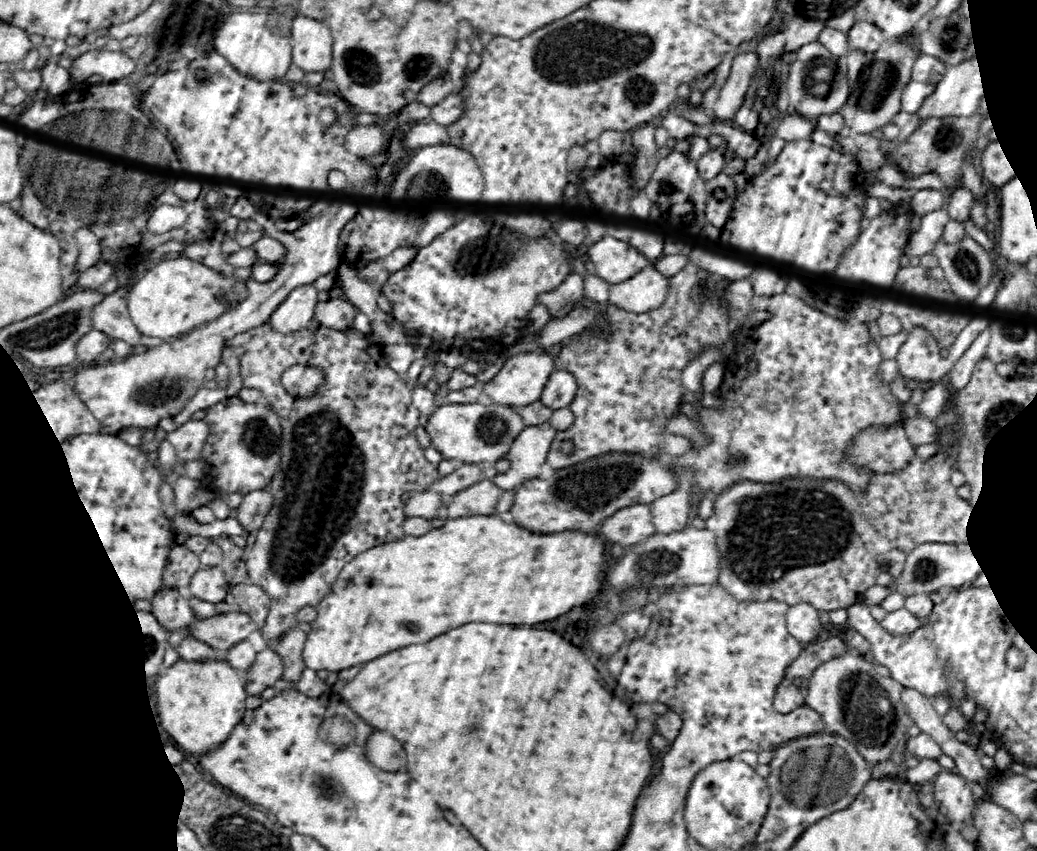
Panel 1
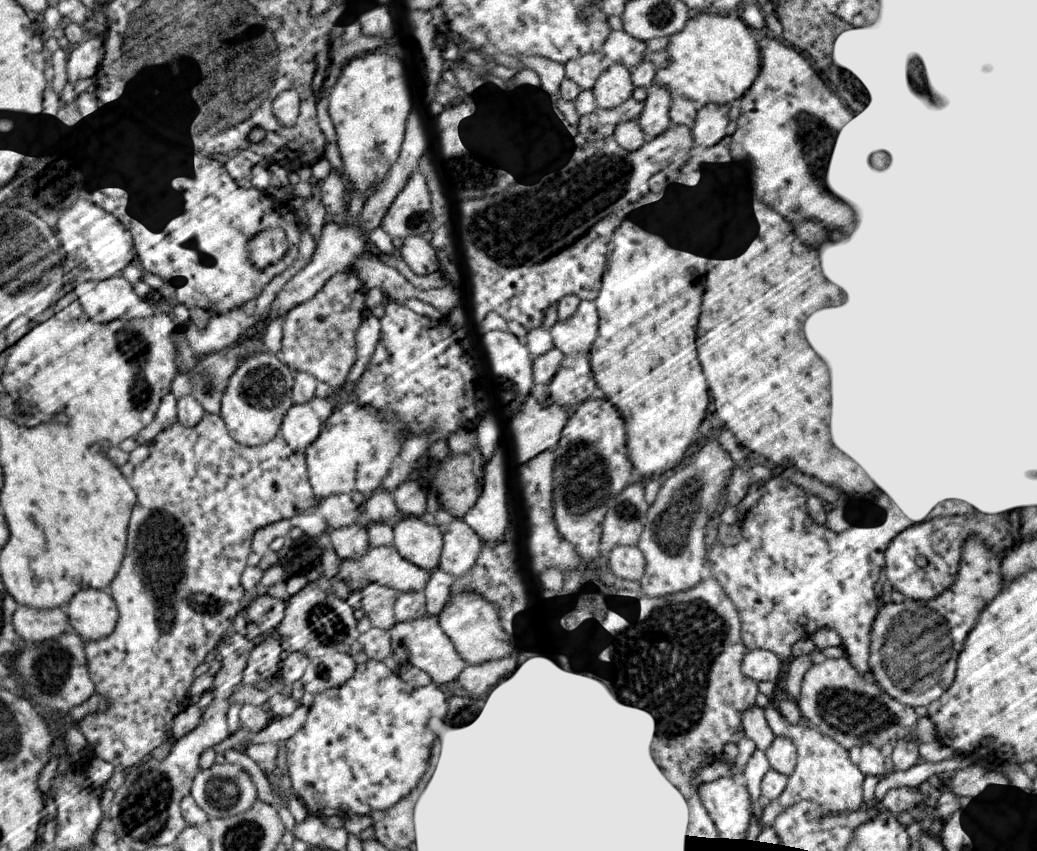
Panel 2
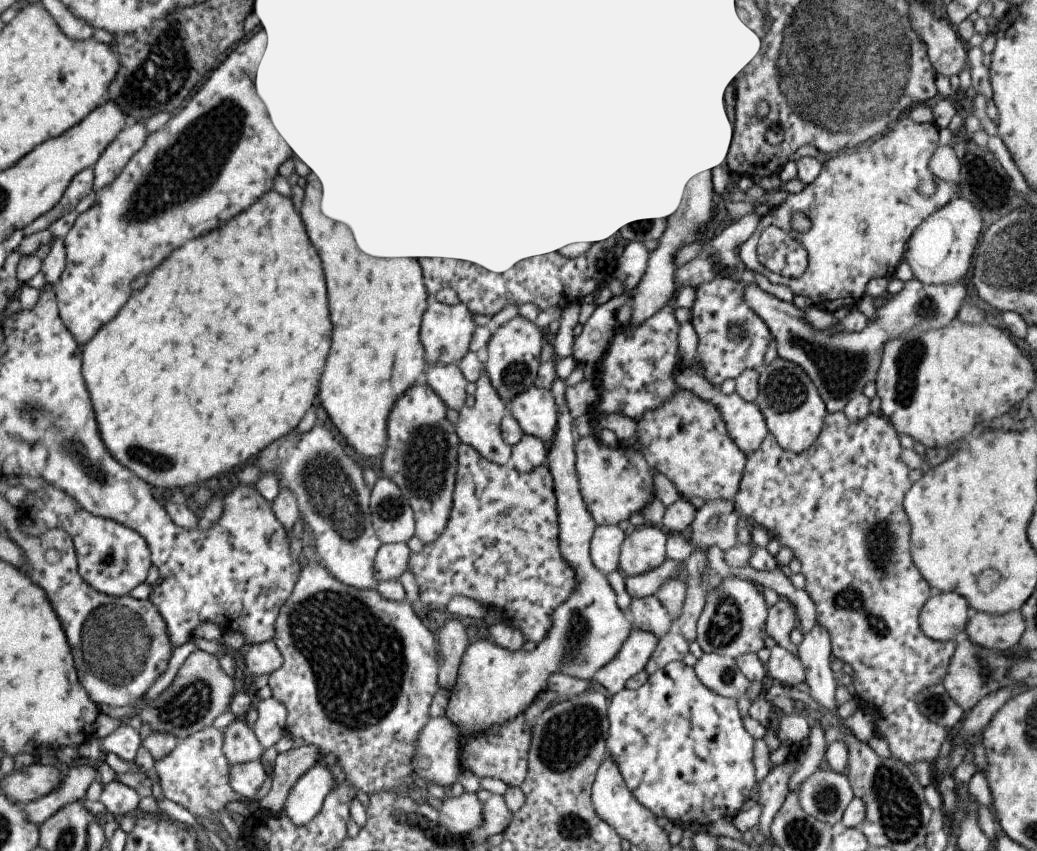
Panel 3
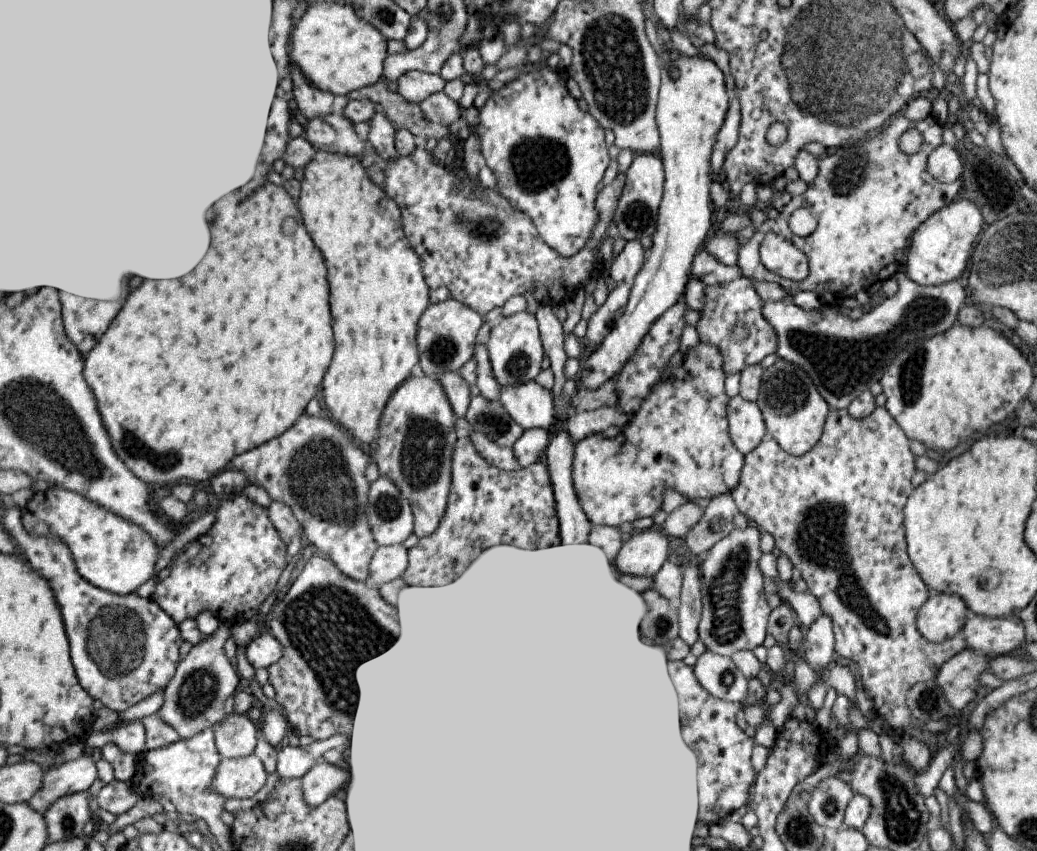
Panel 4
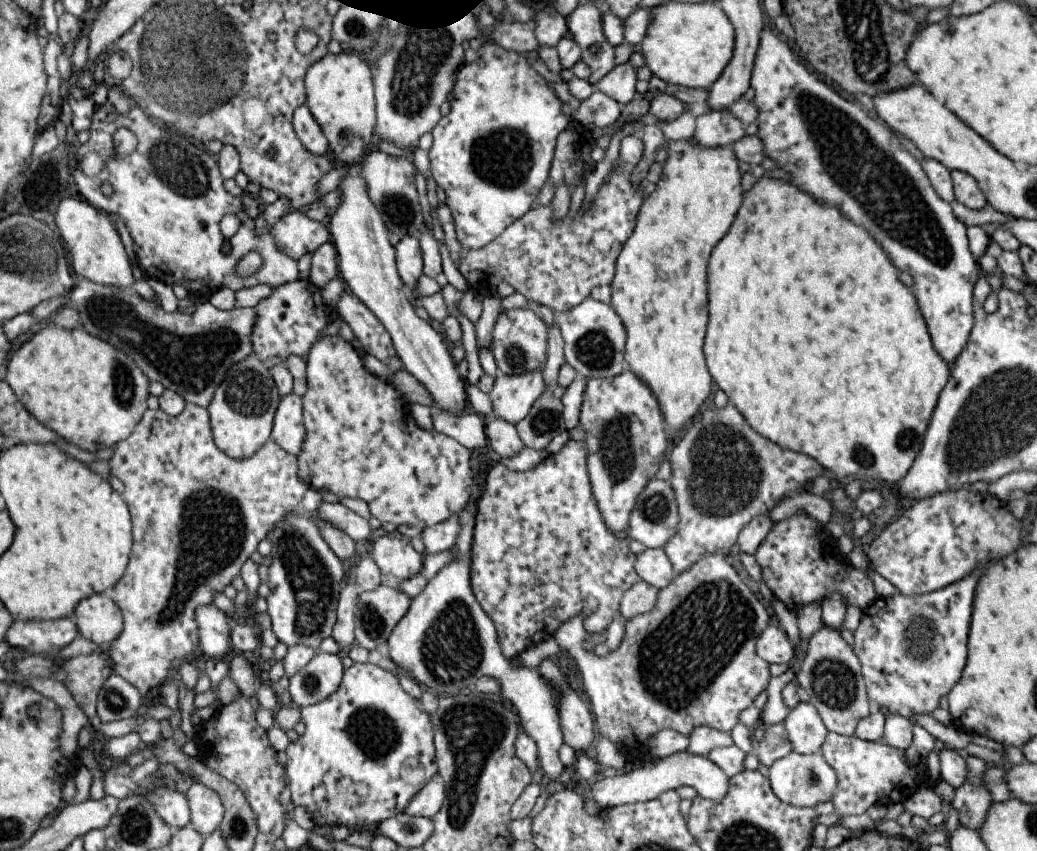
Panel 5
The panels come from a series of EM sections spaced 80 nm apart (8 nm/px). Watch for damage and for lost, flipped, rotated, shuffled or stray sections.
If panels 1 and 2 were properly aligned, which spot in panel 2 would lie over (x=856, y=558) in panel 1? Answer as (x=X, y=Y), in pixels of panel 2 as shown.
(x=709, y=733)

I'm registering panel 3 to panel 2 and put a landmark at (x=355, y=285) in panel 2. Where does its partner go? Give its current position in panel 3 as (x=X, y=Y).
(x=697, y=288)

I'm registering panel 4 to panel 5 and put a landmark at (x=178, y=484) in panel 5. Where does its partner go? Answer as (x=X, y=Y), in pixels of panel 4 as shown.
(x=858, y=484)

